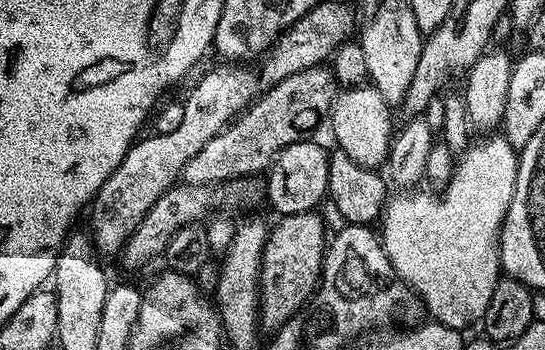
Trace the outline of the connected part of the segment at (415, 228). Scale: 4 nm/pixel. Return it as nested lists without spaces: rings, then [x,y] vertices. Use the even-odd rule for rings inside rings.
[[[484,136],[481,142],[472,142],[468,150],[465,151],[463,157],[455,163],[452,178],[448,181],[448,185],[443,187],[439,192],[433,192],[431,189],[421,188],[413,189],[411,192],[400,192],[397,196],[389,197],[382,215],[382,223],[384,222],[384,230],[382,229],[382,241],[384,243],[384,251],[390,260],[390,264],[394,268],[394,272],[403,282],[405,282],[414,293],[419,294],[421,300],[424,301],[424,309],[435,321],[440,322],[443,326],[449,326],[455,330],[463,331],[464,326],[472,326],[481,321],[486,312],[486,308],[490,304],[490,296],[494,296],[494,288],[496,281],[502,276],[502,267],[500,264],[500,229],[504,223],[506,212],[512,203],[512,197],[516,191],[516,168],[518,165],[518,152],[511,146],[508,139],[503,136]],[[424,250],[448,250],[441,258],[436,258],[433,262],[428,262],[424,266]]]

